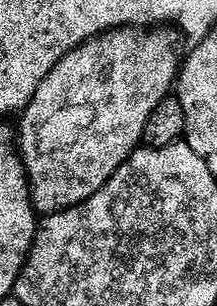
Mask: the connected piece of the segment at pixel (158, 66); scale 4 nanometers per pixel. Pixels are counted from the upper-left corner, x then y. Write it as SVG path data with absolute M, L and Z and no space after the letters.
M163 24L150 28L120 26L117 30L104 30L96 38L90 38L88 42L82 42L77 49L69 52L69 56L62 58L51 69L49 76L45 76L41 88L37 88L33 100L26 110L22 111L20 118L23 119L19 122L19 130L17 126L19 157L23 160L23 166L27 170L27 181L31 184L31 202L35 205L35 209L40 215L55 214L58 210L68 210L71 206L76 206L85 200L89 200L89 196L93 196L97 192L101 192L101 188L105 188L105 184L113 176L113 172L117 172L117 168L121 168L121 164L125 164L128 156L135 150L140 149L143 133L145 132L145 124L149 124L149 116L153 116L153 108L157 108L157 104L161 104L169 97L179 77L181 69L179 42L181 43L180 35L174 29L168 28Z

